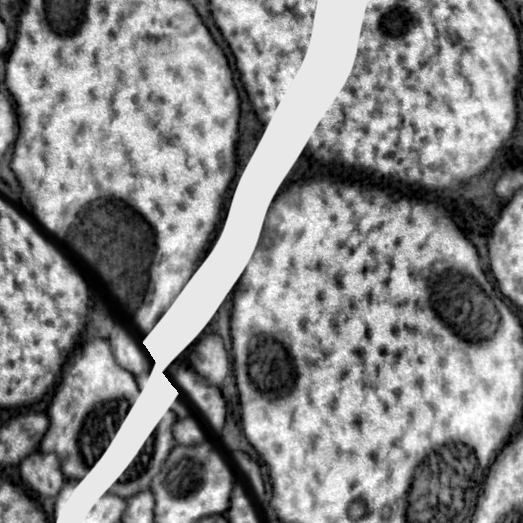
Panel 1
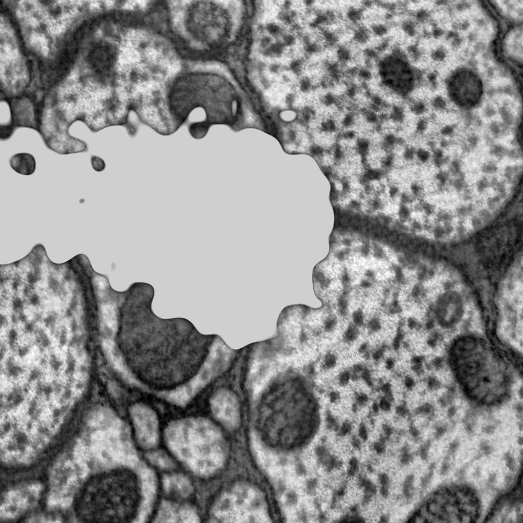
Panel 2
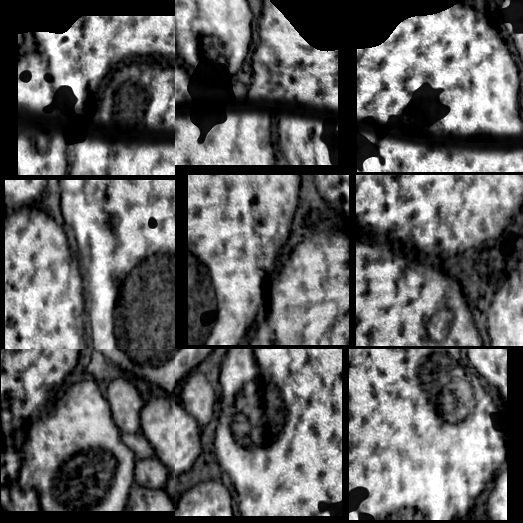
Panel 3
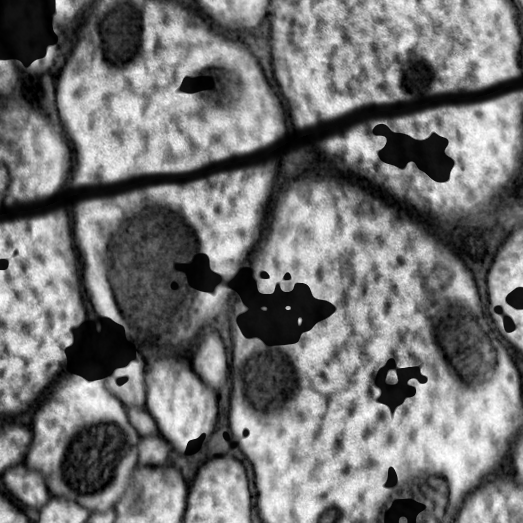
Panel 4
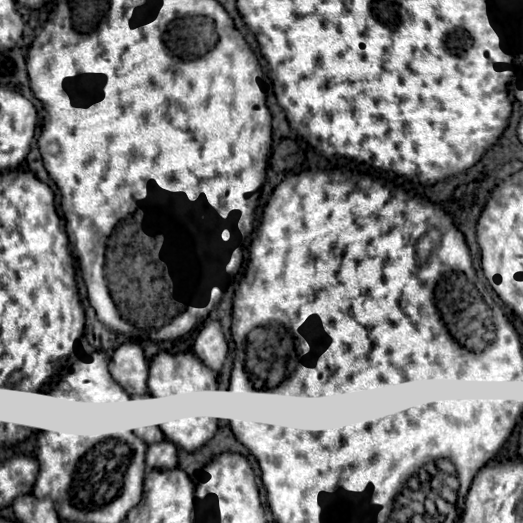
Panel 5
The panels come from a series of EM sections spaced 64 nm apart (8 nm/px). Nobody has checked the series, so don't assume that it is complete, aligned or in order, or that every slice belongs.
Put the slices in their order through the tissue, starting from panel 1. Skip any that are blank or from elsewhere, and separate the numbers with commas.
1, 4, 5, 3, 2

